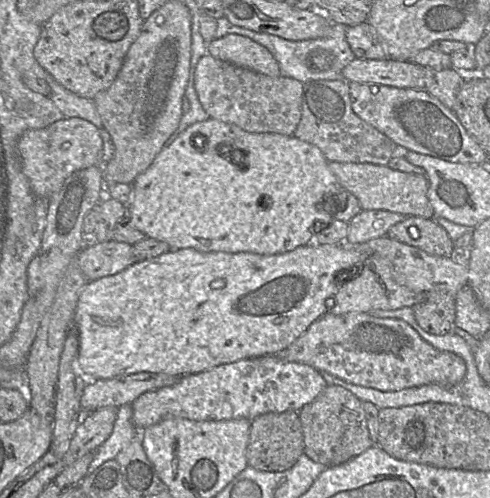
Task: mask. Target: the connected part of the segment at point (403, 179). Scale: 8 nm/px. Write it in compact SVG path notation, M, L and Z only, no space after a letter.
M329 162L329 169L343 189L358 199L362 210L386 210L404 217L434 219L434 210L428 199L429 181L426 176L370 163Z

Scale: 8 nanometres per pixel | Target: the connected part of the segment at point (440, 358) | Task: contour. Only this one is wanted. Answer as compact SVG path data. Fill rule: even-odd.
M328 312L277 356L380 391L399 391L427 384L452 387L460 383L466 373L461 357L435 349L407 322L375 318L368 313L335 316Z

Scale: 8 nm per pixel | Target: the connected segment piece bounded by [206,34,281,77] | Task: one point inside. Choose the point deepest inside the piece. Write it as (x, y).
(241, 51)

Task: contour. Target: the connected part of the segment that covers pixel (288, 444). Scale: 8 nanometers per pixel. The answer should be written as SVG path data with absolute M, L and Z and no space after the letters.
M297 411L269 412L250 421L246 459L249 466L267 472L290 469L304 452L302 425Z

